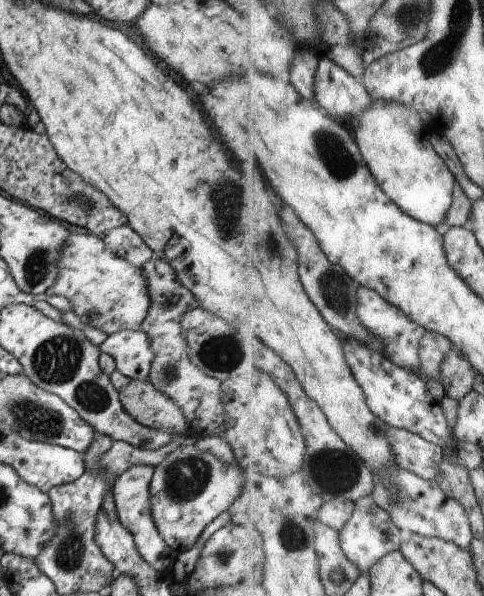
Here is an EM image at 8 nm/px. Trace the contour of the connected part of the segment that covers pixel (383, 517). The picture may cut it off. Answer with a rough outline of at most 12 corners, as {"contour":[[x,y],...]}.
{"contour":[[374,495],[341,531],[363,572],[403,547],[403,531]]}

